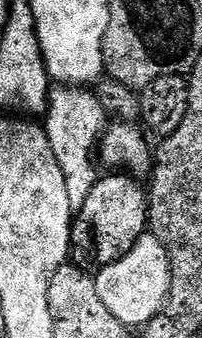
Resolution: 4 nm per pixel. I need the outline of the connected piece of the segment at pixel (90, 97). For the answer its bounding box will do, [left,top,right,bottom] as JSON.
[43,85,109,212]

